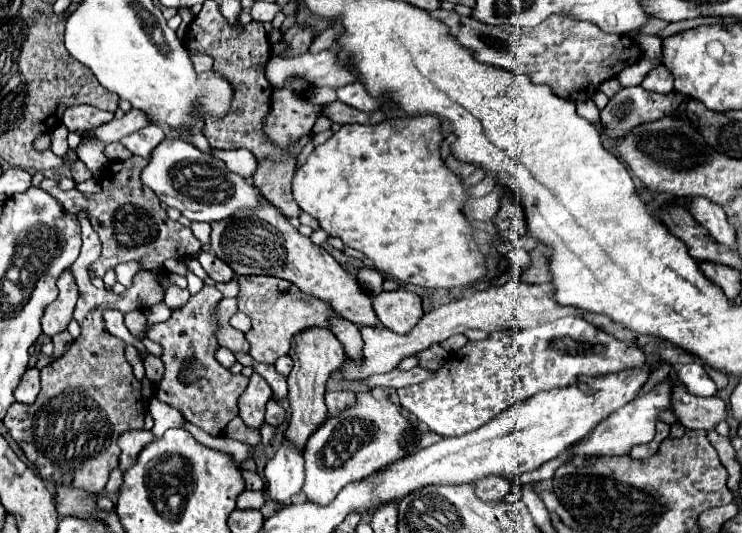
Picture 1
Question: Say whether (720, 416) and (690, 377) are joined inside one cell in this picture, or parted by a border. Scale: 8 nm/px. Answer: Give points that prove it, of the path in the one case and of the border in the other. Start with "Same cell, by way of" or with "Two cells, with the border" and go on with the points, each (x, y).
Two cells, with the border (677, 381), (680, 381), (681, 385), (684, 385), (685, 389), (690, 394), (694, 394), (694, 396), (717, 396)

